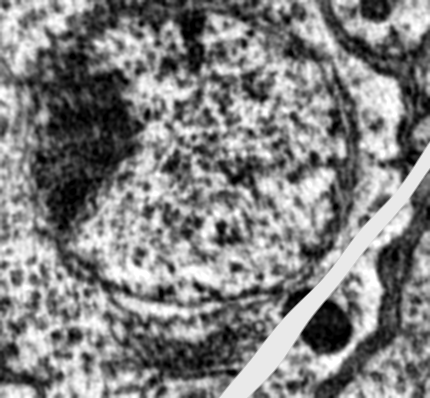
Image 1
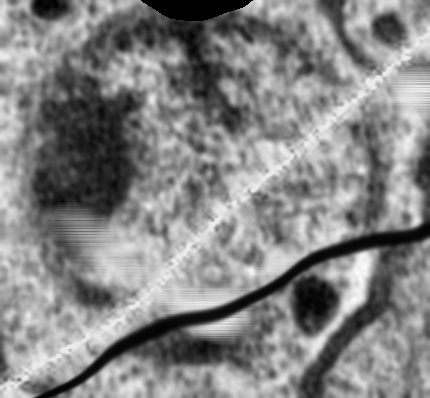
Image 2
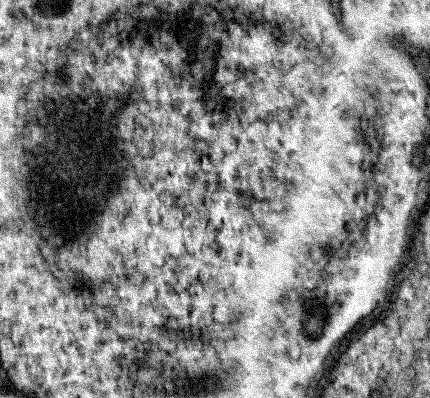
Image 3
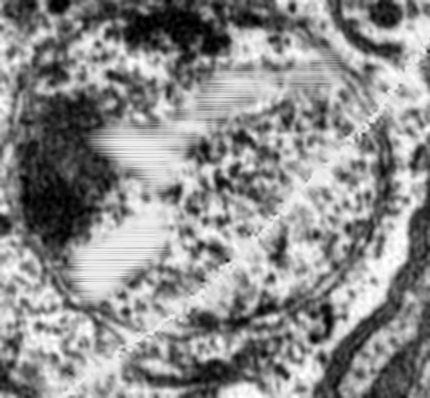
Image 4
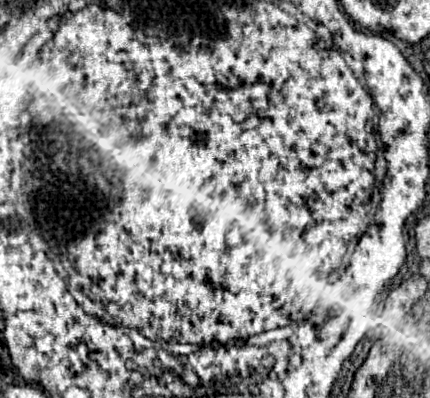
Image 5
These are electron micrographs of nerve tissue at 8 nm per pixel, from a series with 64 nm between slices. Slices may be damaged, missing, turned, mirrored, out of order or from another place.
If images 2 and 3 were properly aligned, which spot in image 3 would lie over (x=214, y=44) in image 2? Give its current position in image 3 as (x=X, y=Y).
(x=212, y=38)

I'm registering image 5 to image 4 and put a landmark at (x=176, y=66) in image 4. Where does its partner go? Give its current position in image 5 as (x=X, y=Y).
(x=174, y=55)

